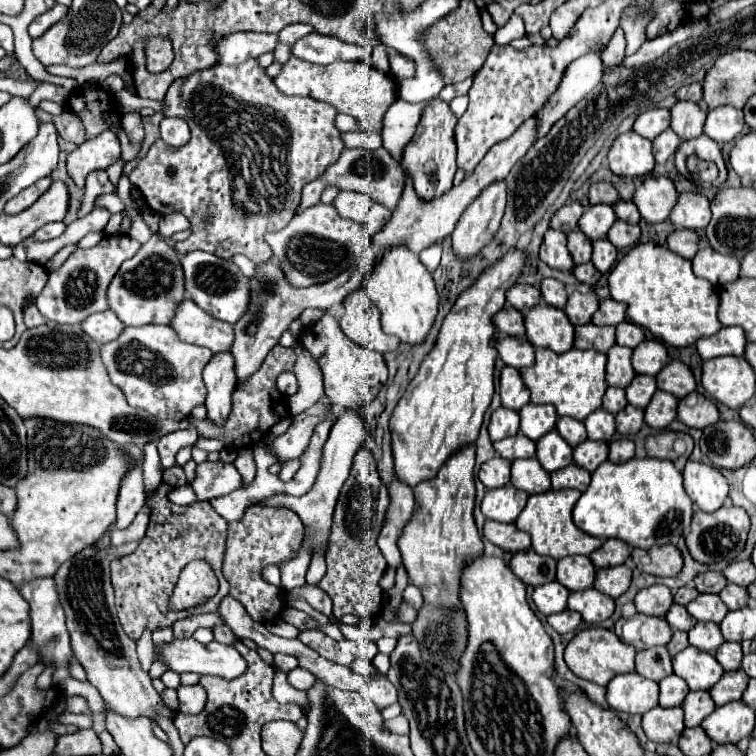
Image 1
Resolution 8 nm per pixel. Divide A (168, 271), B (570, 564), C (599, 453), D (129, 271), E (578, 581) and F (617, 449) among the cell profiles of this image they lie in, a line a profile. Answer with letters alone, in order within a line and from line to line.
A D
B E
C
F

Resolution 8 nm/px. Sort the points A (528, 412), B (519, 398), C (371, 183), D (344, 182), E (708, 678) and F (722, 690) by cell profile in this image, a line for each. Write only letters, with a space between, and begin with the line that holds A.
A
B
C D
E
F

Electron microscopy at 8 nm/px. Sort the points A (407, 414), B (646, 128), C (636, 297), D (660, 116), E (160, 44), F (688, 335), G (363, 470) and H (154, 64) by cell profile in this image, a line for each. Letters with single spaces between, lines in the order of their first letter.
A
B D
C F
E H
G

